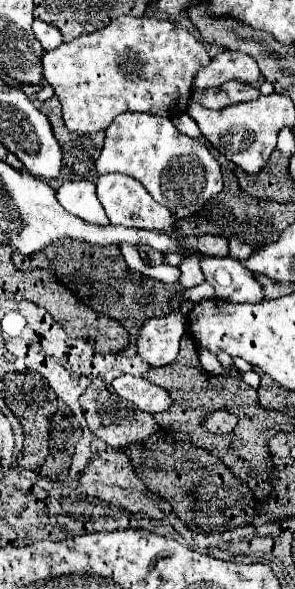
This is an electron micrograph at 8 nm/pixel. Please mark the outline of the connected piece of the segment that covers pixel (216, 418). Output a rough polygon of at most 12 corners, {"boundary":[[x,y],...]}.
{"boundary":[[217,410],[205,420],[205,428],[227,434],[235,428],[235,414]]}

